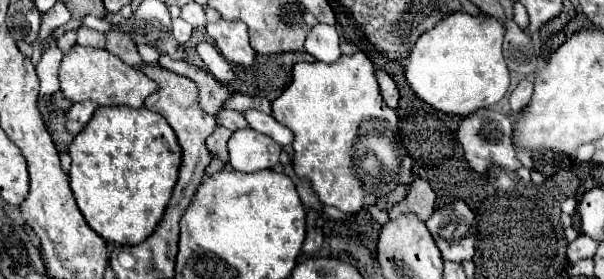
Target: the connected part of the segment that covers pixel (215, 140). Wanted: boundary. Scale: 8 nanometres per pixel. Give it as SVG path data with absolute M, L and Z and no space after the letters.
M216 126L216 130L210 134L210 138L206 140L208 150L212 156L220 156L222 160L228 160L228 150L226 150L226 142L232 136L232 130L224 128L224 126Z

